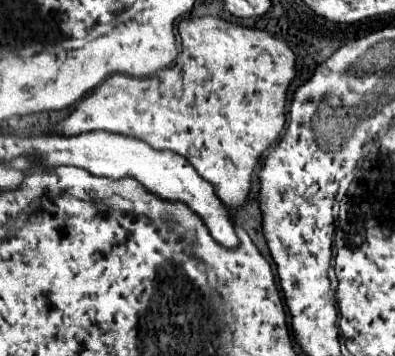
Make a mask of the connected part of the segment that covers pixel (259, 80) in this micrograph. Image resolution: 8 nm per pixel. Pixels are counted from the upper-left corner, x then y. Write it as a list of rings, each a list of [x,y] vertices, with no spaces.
[[[190,17],[180,23],[180,59],[168,69],[154,77],[128,77],[112,75],[102,85],[98,85],[74,113],[56,125],[58,133],[86,133],[94,129],[104,129],[112,133],[132,135],[146,141],[154,149],[174,151],[190,161],[190,165],[200,173],[202,179],[212,183],[216,195],[222,195],[222,203],[244,205],[250,191],[252,169],[260,155],[276,143],[280,131],[284,129],[286,115],[286,89],[292,83],[296,69],[296,55],[290,47],[274,39],[272,35],[222,21],[218,17]]]

